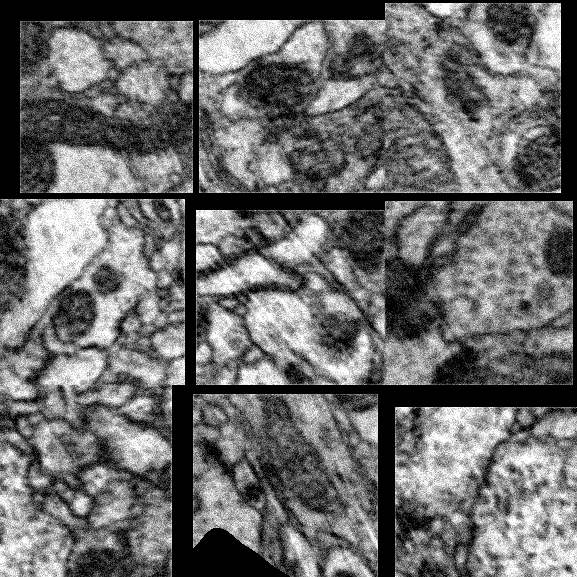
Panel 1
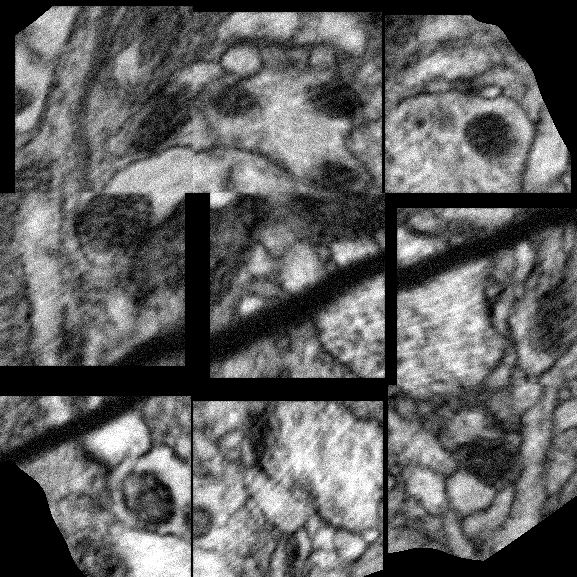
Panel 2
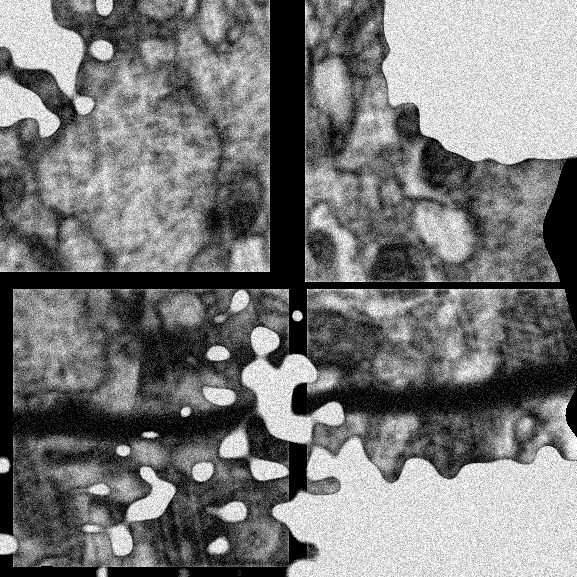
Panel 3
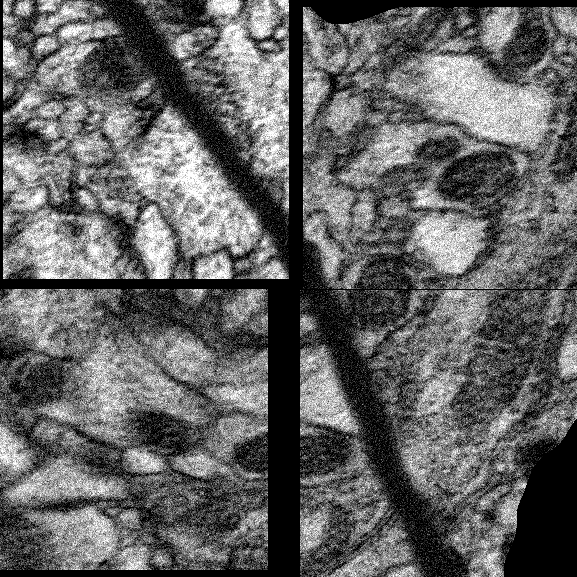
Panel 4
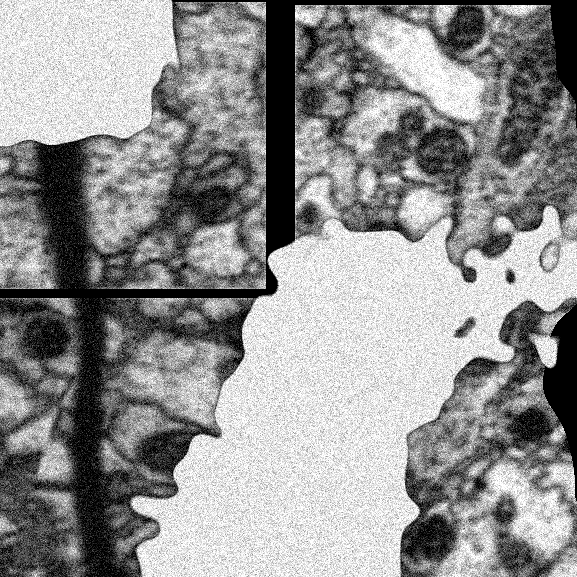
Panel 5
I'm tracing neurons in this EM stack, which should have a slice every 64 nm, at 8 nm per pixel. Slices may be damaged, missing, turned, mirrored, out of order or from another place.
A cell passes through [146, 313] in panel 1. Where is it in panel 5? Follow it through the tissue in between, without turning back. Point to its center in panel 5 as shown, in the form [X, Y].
[367, 182]

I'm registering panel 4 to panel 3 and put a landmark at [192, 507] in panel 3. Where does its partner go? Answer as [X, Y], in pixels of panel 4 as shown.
[199, 500]

